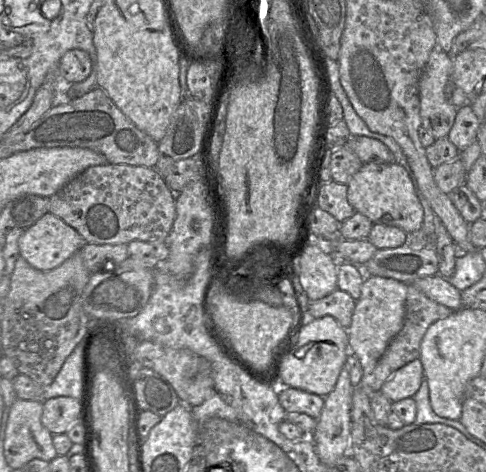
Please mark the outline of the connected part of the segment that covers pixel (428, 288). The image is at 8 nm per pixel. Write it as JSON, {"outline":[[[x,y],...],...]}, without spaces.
{"outline":[[[438,274],[416,279],[413,285],[431,300],[450,308],[452,311],[463,307],[461,292]]]}

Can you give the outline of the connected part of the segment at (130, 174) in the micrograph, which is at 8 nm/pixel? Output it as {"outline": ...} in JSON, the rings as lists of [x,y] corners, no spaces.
{"outline":[[[107,163],[105,165],[90,166],[49,197],[49,212],[61,218],[66,224],[74,228],[88,244],[128,244],[134,240],[165,242],[166,237],[171,231],[176,215],[175,193],[166,185],[163,177],[161,177],[154,168]]]}

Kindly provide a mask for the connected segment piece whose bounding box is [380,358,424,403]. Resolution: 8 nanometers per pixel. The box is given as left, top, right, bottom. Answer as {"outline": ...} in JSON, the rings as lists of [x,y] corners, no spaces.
{"outline":[[[419,358],[398,369],[384,383],[380,392],[392,403],[413,398],[423,380],[423,367]]]}

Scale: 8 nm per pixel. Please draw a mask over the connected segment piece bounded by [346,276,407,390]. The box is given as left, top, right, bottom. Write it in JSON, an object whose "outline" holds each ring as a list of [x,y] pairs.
{"outline":[[[366,276],[361,285],[360,297],[356,300],[351,323],[346,330],[349,350],[359,359],[363,369],[361,386],[367,390],[368,377],[403,326],[406,294],[407,284],[392,278]]]}

